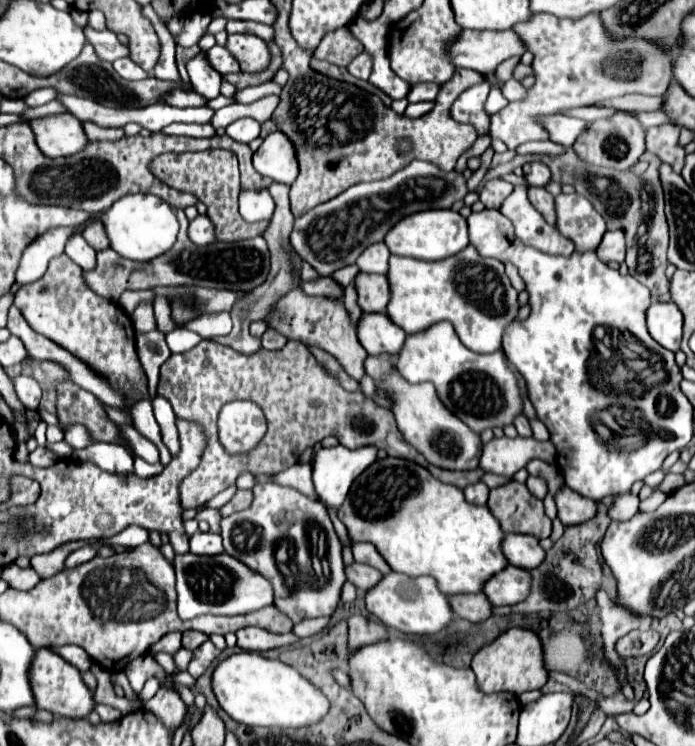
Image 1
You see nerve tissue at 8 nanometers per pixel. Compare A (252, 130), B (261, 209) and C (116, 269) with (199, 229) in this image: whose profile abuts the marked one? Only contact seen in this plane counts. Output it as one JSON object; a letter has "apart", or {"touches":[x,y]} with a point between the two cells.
{"A":"apart","B":"apart","C":{"touches":[192,241]}}

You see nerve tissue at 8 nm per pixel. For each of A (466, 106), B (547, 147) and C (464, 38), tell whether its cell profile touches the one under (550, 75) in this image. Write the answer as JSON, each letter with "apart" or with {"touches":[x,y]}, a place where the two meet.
{"A":{"touches":[489,124]},"B":{"touches":[530,141]},"C":{"touches":[519,39]}}

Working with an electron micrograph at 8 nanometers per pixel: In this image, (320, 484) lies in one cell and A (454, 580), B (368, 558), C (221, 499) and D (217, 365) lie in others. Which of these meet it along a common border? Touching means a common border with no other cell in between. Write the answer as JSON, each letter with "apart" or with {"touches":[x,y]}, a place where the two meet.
{"A":{"touches":[354,481]},"B":"apart","C":"apart","D":{"touches":[360,447]}}

